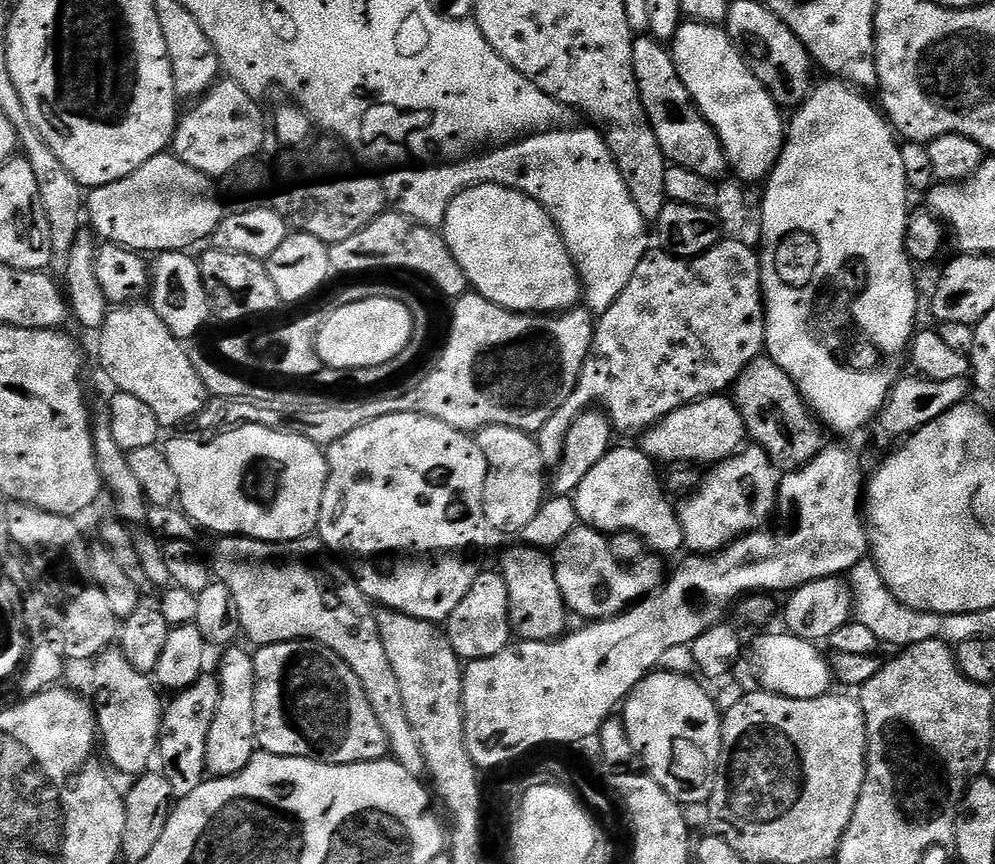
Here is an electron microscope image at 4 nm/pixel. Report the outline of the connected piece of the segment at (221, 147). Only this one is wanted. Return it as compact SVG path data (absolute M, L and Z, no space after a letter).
M221 78L195 101L196 104L188 113L179 117L176 132L172 136L171 151L186 166L194 166L202 174L213 178L227 178L240 164L255 161L256 156L264 148L264 135L269 135L270 128L264 125L264 112L259 108L257 97L246 94L242 86L238 86L233 80Z

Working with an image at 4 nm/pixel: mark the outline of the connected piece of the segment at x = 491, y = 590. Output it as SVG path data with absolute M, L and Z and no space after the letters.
M480 571L478 578L474 578L474 586L470 586L470 594L466 594L466 598L458 602L454 614L448 616L446 631L450 646L454 646L454 654L464 662L490 658L513 643L510 598L504 577L499 571Z

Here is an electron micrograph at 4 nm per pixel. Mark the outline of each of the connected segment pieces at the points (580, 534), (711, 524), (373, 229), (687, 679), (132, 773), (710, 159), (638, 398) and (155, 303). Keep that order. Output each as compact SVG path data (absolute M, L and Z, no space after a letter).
M577 526L570 538L562 541L555 549L554 563L564 603L575 615L577 612L580 616L588 616L584 618L592 622L619 616L637 600L649 595L650 589L659 588L666 579L666 571L656 560L649 562L648 576L636 566L625 566L612 552L609 537L587 526Z
M745 446L726 458L720 464L713 464L707 469L704 482L697 488L693 496L685 498L678 504L678 515L684 548L692 554L715 554L722 548L728 547L734 541L746 536L750 532L759 532L765 527L768 519L773 519L778 508L778 493L780 490L781 469L776 467L772 456L765 448L759 446Z
M395 210L385 211L370 226L366 226L354 238L338 242L328 249L330 266L333 273L339 272L372 272L375 268L405 268L408 272L421 272L444 296L455 298L469 291L470 285L462 266L450 254L443 235L435 228L403 216Z
M657 670L642 682L622 705L622 719L626 726L626 734L630 738L630 746L634 746L636 755L644 766L644 771L649 772L674 799L685 806L691 804L703 805L712 796L716 771L720 765L720 747L722 746L722 712L716 709L712 696L699 684L699 679L682 673L670 673Z
M113 646L101 652L92 666L92 684L96 687L94 711L103 755L106 760L108 755L109 765L112 763L128 778L135 778L149 771L158 756L165 710L162 700L160 704L161 693L149 673L134 670L134 666L126 662L126 654L122 654L119 647Z
M640 34L632 41L632 57L640 101L658 138L658 146L664 151L665 160L677 168L694 170L694 174L702 174L707 180L719 181L723 172L729 171L728 156L718 134L696 108L682 78L678 78L671 51L661 41L653 40L651 35Z
M724 238L710 250L706 250L700 256L691 258L672 256L669 252L663 250L650 250L644 256L644 260L638 262L638 270L634 270L634 278L630 278L630 282L626 282L626 290L622 290L622 294L618 294L618 298L614 302L614 306L610 306L610 310L599 313L595 325L596 333L592 339L592 352L582 366L580 381L577 382L570 398L566 398L566 402L562 402L562 406L558 406L558 410L554 410L554 418L549 418L546 421L546 426L542 426L540 431L535 433L536 444L542 450L545 465L559 465L566 442L566 434L570 430L570 426L574 426L577 418L593 406L599 406L607 413L611 419L613 429L617 433L636 432L635 434L643 434L646 429L662 422L668 414L674 414L682 406L693 404L694 401L707 396L719 396L727 393L735 385L737 378L764 352L766 318L764 317L764 291L762 290L762 278L760 277L760 257L757 249L744 245L738 240Z
M162 252L155 260L150 268L150 306L156 311L158 318L162 318L166 326L170 326L170 334L177 336L181 342L188 342L214 316L197 257L188 252Z

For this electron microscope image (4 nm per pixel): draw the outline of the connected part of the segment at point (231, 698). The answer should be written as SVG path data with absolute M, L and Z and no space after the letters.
M228 646L223 649L224 657L220 660L220 701L214 714L214 723L210 725L210 738L206 738L206 766L213 777L236 776L252 761L258 751L256 742L256 723L254 722L254 662L253 653L247 647Z

